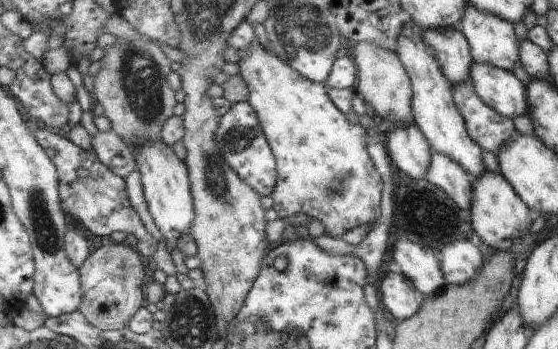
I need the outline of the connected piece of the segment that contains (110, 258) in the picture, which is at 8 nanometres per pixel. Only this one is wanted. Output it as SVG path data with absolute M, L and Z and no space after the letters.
M111 241L96 248L78 268L83 287L83 301L78 310L91 325L101 331L123 329L146 303L143 299L146 293L143 293L145 273L141 256L135 246Z

